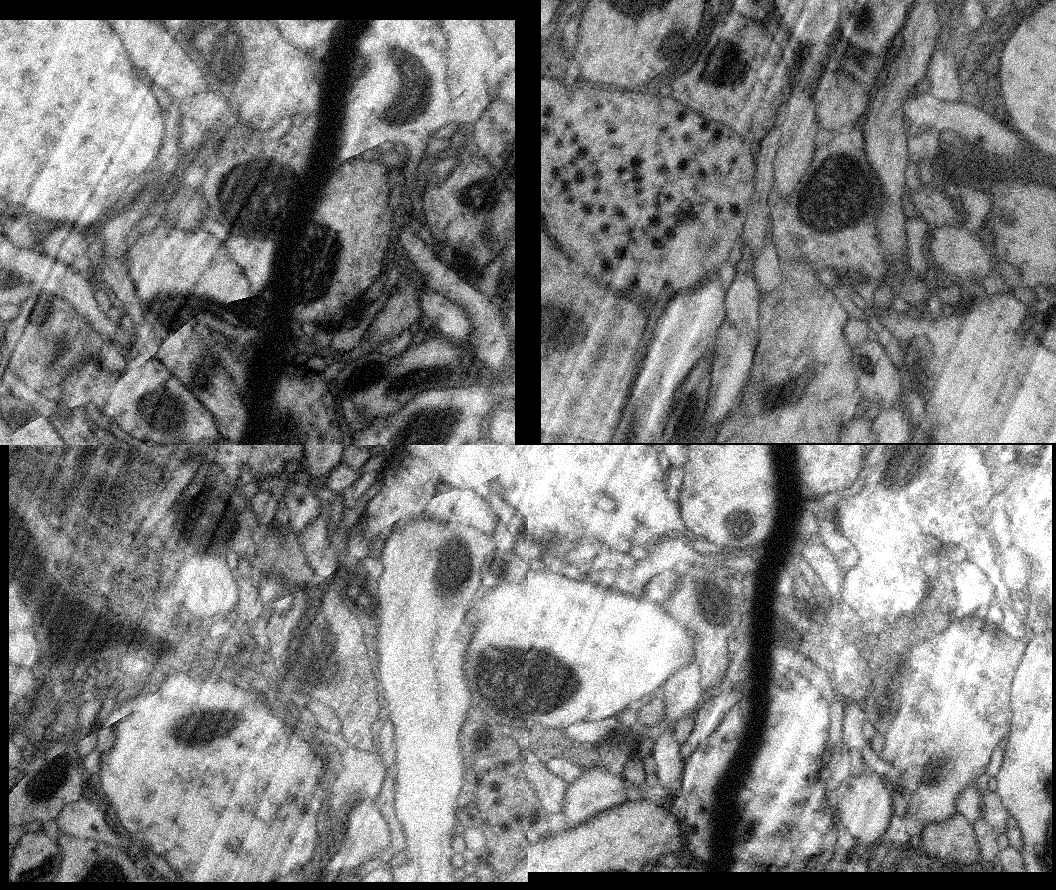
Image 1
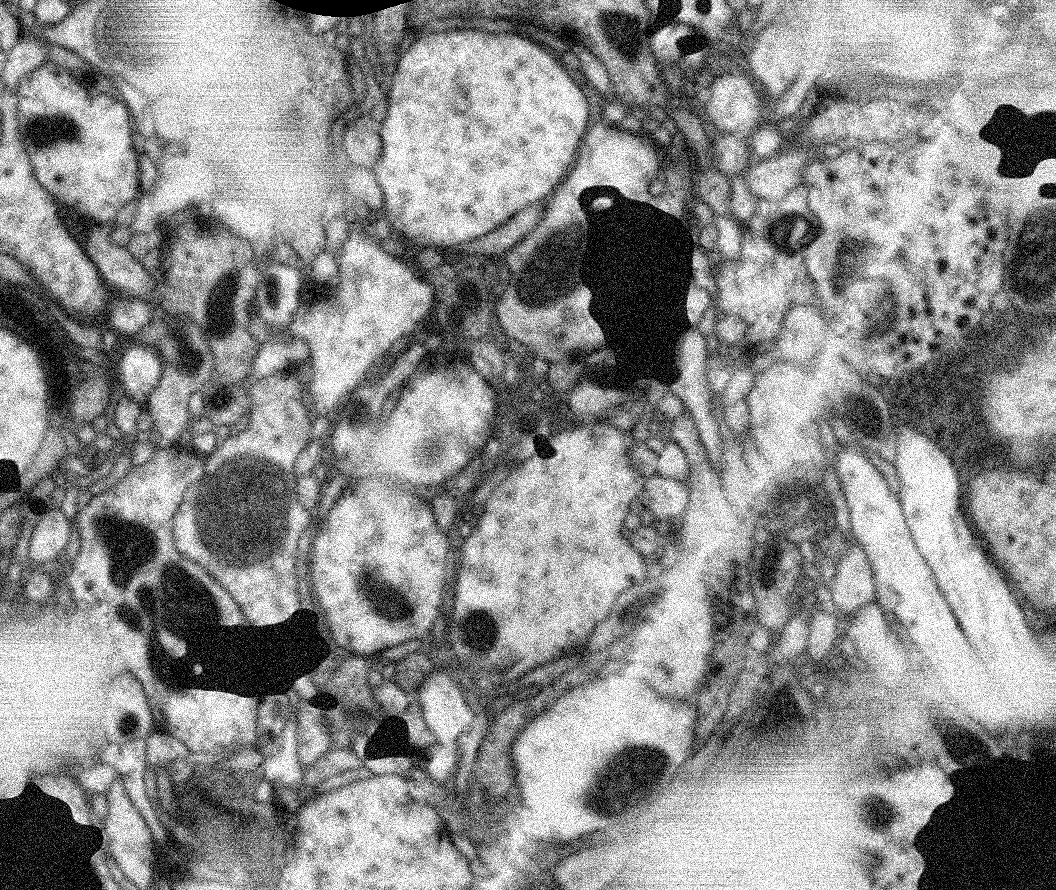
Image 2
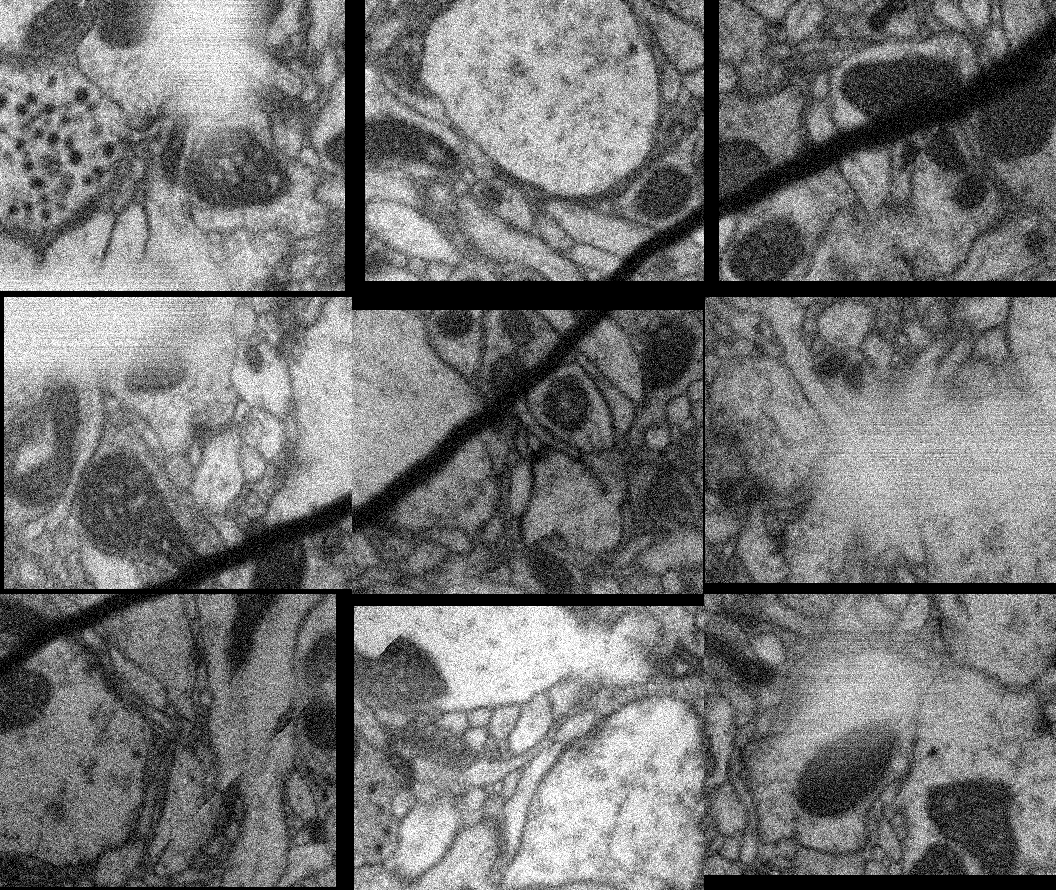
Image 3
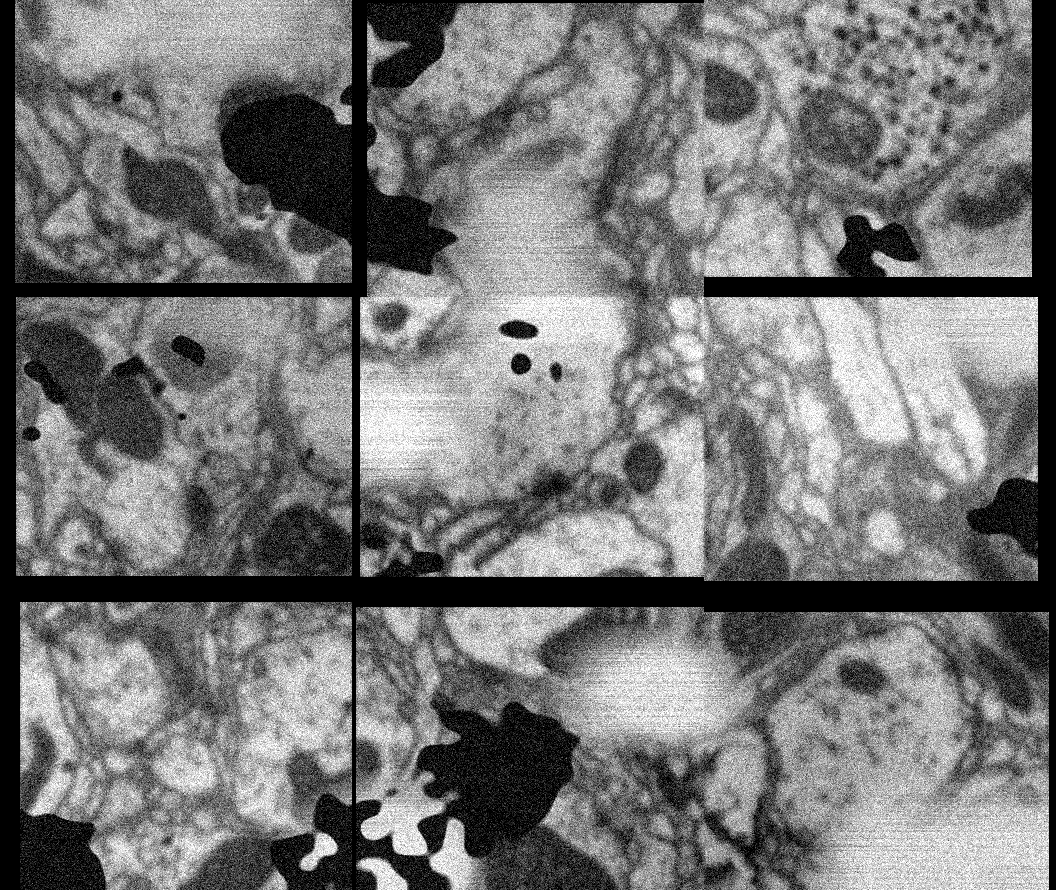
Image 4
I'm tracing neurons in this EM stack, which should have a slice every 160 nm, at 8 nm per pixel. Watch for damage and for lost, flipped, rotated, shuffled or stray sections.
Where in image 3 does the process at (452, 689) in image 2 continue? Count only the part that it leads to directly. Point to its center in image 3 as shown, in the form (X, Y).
(536, 719)

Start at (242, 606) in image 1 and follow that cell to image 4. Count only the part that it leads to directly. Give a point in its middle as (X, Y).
(785, 497)

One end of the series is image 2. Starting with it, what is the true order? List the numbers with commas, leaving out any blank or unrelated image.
2, 4, 1, 3

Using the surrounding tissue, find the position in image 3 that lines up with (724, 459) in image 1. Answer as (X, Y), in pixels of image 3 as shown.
(562, 483)

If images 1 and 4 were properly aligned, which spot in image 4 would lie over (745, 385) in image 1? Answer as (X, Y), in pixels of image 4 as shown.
(805, 270)

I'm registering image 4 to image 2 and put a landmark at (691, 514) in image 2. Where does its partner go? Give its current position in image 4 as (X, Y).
(682, 356)

